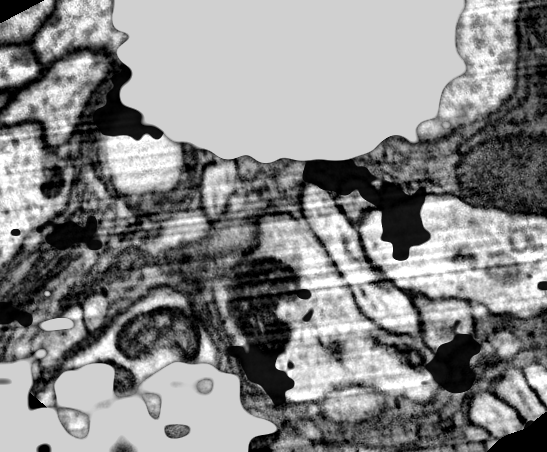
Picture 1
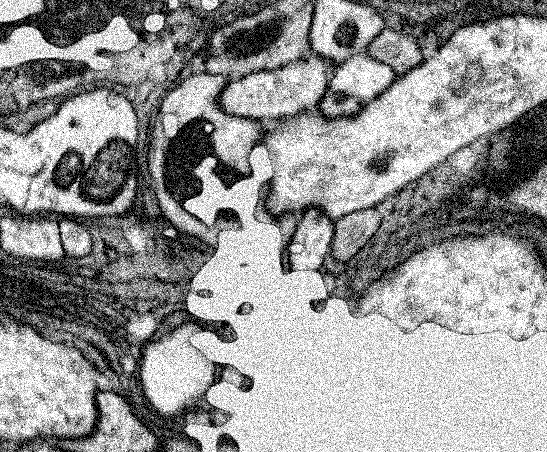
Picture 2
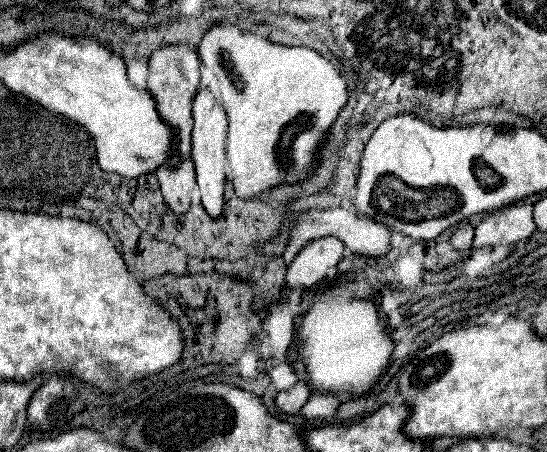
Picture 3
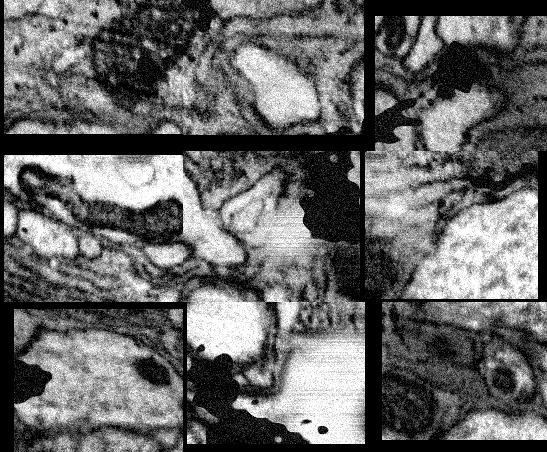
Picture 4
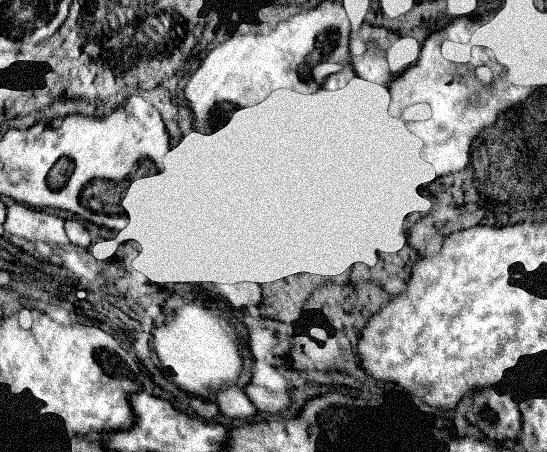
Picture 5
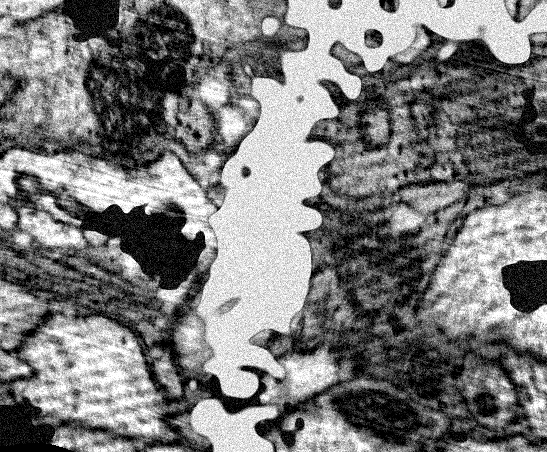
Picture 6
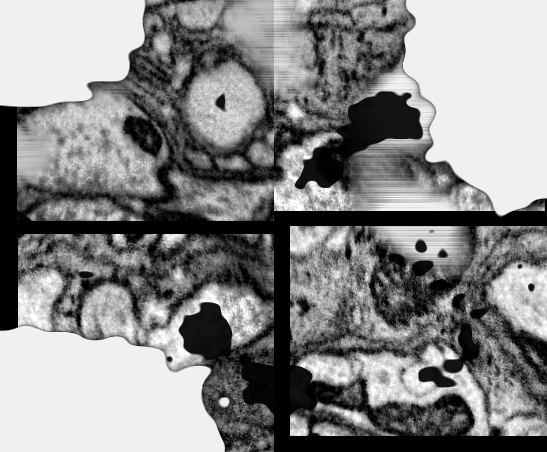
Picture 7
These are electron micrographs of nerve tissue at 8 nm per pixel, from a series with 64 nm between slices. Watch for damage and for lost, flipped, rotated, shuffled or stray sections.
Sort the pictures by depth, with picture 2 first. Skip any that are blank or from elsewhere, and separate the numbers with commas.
2, 1, 5, 3, 7, 4, 6

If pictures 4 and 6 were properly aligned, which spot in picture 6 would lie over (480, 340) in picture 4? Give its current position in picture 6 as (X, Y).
(460, 365)

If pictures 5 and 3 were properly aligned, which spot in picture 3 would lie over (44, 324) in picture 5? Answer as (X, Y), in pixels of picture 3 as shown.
(507, 331)

